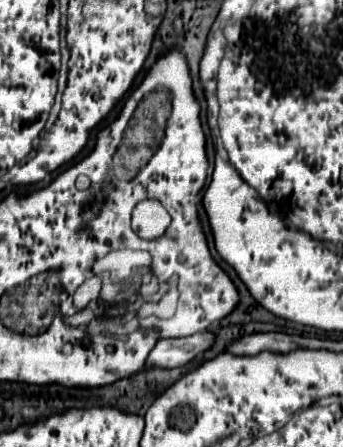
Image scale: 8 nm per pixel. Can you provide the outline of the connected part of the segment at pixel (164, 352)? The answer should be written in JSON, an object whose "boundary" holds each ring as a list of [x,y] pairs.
{"boundary":[[[199,332],[187,338],[159,340],[147,358],[147,368],[177,368],[191,362],[213,344],[211,332]]]}

